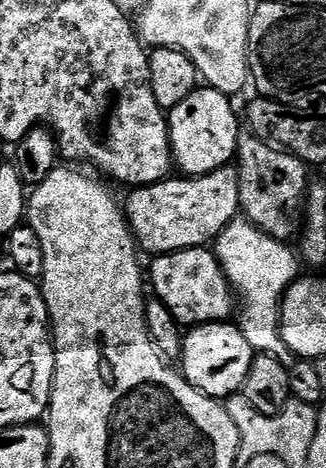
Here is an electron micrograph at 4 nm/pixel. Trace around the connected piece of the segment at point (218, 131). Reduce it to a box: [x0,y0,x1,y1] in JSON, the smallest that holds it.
[167,86,241,176]

